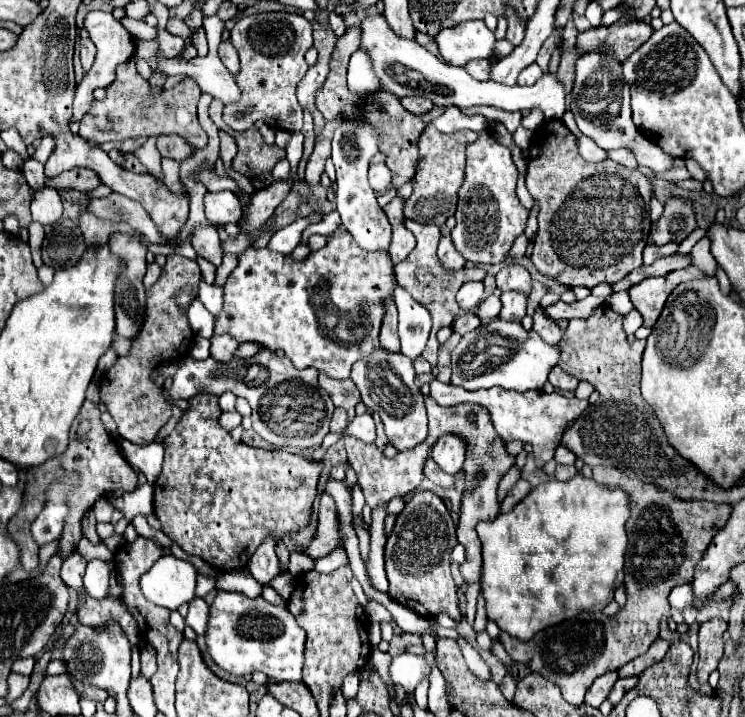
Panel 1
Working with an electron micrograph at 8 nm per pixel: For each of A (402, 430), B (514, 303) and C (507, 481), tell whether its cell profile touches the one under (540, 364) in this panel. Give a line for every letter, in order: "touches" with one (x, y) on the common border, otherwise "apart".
A: apart
B: touches (508, 320)
C: apart

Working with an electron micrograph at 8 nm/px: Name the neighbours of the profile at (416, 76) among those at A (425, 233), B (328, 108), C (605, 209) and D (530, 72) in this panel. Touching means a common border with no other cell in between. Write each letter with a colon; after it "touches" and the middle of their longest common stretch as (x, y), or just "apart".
A: apart
B: touches (361, 37)
C: touches (552, 119)
D: touches (532, 84)

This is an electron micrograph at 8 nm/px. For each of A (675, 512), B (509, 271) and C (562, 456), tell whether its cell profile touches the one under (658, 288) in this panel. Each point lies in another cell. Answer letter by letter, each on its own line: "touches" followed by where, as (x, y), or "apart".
A: apart
B: apart
C: apart

